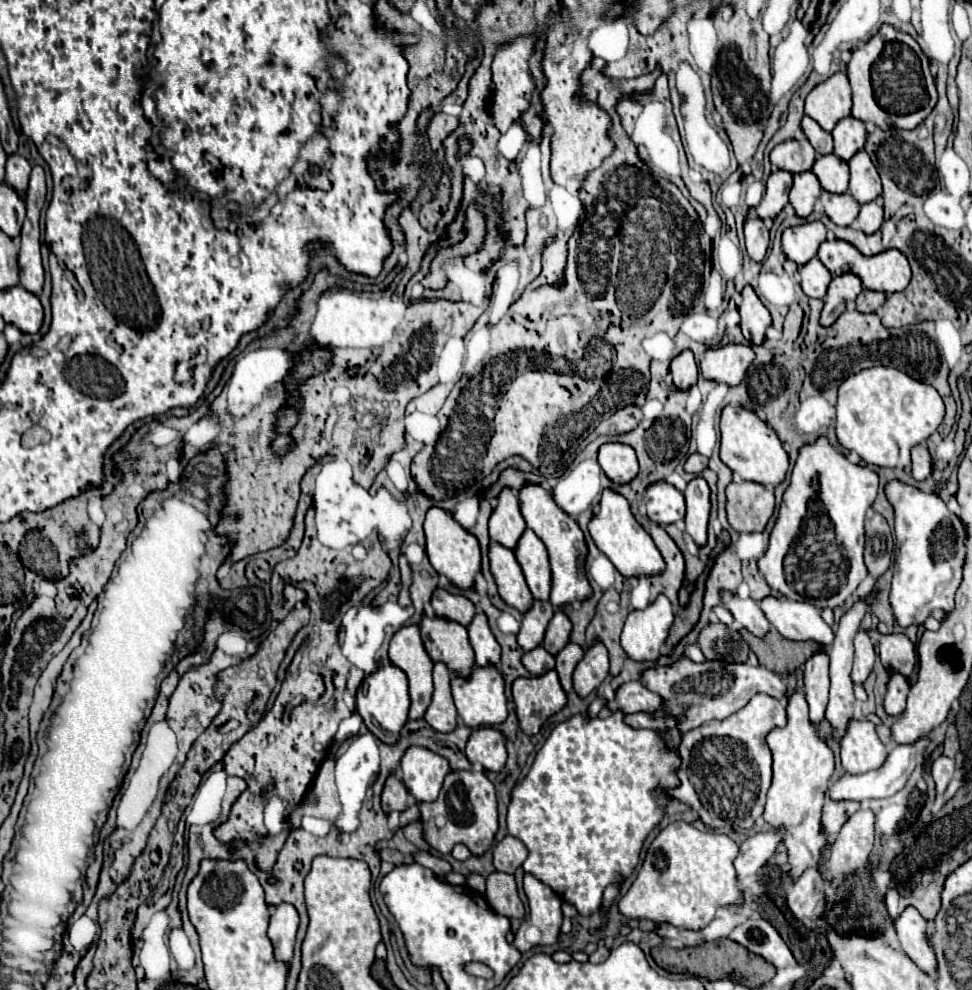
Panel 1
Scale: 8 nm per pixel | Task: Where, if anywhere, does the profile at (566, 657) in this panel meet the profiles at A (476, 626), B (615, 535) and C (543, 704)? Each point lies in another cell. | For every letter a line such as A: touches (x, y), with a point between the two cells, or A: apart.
A: apart
B: apart
C: touches (560, 682)

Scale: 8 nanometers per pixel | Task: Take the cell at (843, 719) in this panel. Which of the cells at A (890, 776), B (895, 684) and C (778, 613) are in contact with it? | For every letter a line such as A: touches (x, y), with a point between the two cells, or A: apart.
A: apart
B: apart
C: touches (834, 637)

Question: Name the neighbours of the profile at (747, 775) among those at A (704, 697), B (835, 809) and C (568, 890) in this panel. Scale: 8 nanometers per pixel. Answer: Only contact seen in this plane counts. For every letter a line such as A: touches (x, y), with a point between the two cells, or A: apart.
A: touches (739, 709)
B: apart
C: touches (677, 774)

